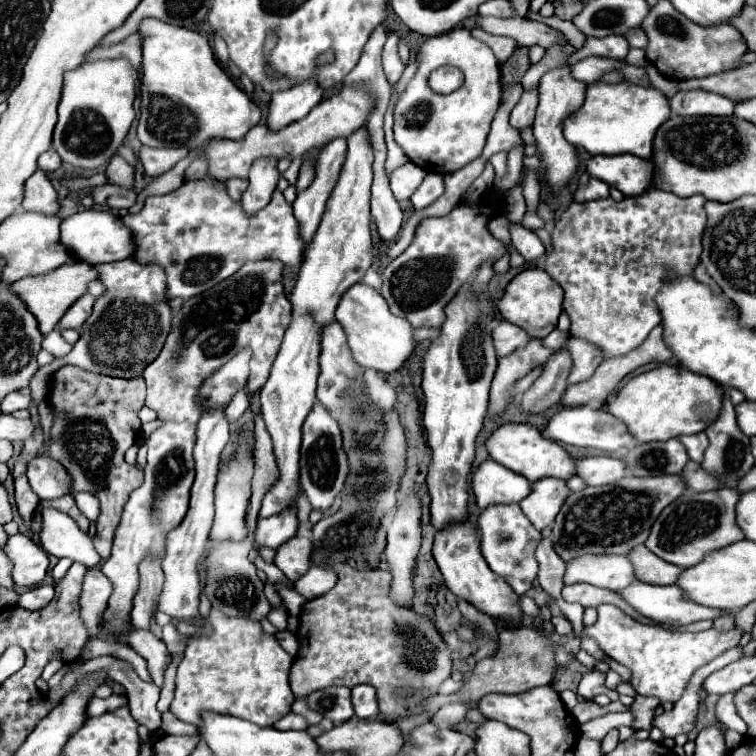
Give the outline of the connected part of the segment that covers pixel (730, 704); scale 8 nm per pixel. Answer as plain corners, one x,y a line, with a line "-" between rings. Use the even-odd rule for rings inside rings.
727,693
727,695
723,695
723,697
719,699
719,703
717,703
715,713
717,713
717,719
719,719
727,729
733,729
733,731
745,735
747,727
741,727
741,717
737,715
733,697
735,697
735,693

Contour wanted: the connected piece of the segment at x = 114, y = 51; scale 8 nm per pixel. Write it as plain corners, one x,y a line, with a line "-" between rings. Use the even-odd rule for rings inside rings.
135,33
135,35
129,35
125,41
117,43
117,45
111,45
111,47
95,47
93,53
91,53
91,61
95,59
107,59
107,57
125,57
129,59
135,67
141,65
141,57
143,57
143,51
141,51
141,35

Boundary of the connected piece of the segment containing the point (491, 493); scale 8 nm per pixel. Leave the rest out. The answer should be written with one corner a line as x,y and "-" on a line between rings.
493,459
483,461
473,473
471,487
481,509
493,503
519,503
529,495
531,483

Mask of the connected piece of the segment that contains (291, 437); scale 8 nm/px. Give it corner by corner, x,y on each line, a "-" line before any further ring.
365,127
351,133
347,137
347,157
339,175
337,185
327,199
323,219
305,247
305,259
299,271
299,279
295,289
291,291
289,301
293,303
293,321
285,333
279,355
273,363
271,375
263,385
261,399
261,415
265,427
273,441
273,455
279,469
279,481
269,489
263,499
261,515
281,513
287,507
297,505
297,497
301,495
299,487
299,447
301,447
301,425
315,403
315,387
319,375
319,339
321,327
331,321
335,315
335,307
343,293
361,281
365,271
371,265
371,213
369,213
369,195
371,195
371,179
373,179
373,149
369,143
369,133

